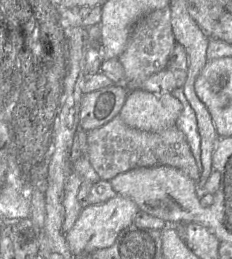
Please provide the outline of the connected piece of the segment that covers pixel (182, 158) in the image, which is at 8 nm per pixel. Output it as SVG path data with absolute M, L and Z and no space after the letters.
M117 116L104 126L87 132L89 161L100 180L111 181L116 176L137 168L171 166L182 170L196 183L200 174L185 134L176 126L161 132L145 132L127 126Z

